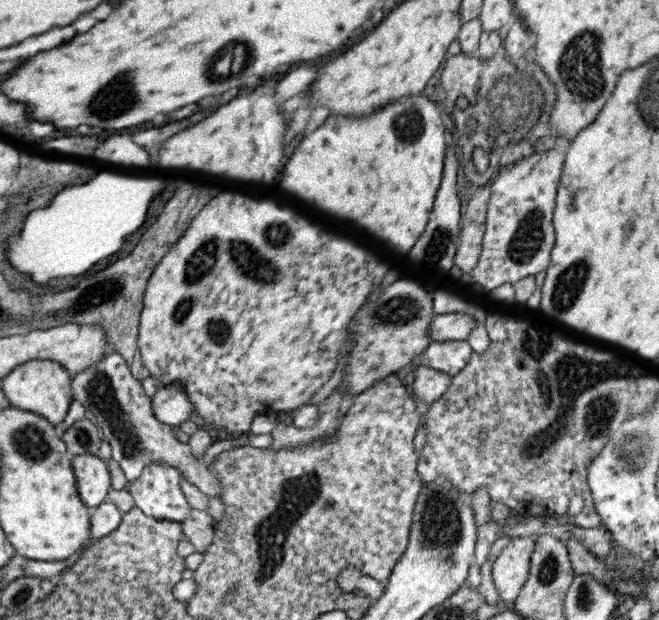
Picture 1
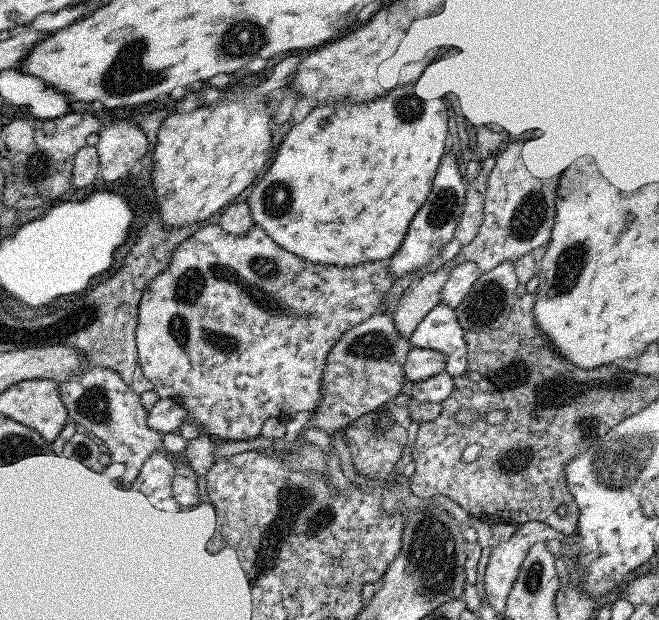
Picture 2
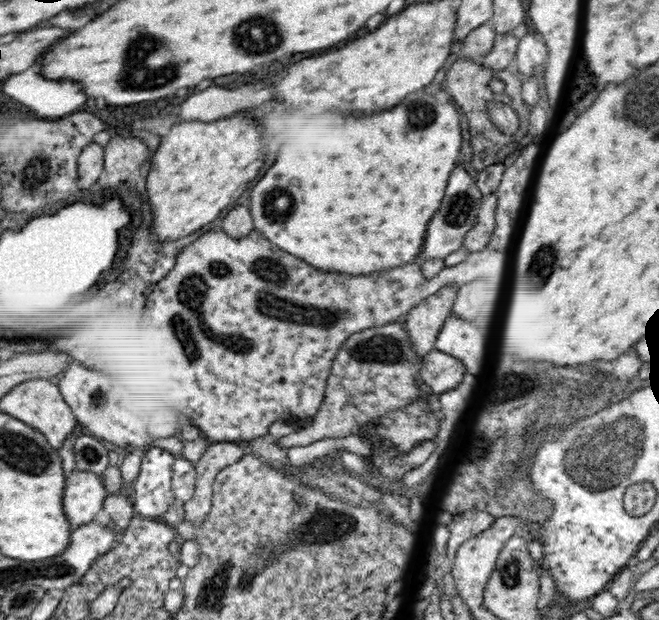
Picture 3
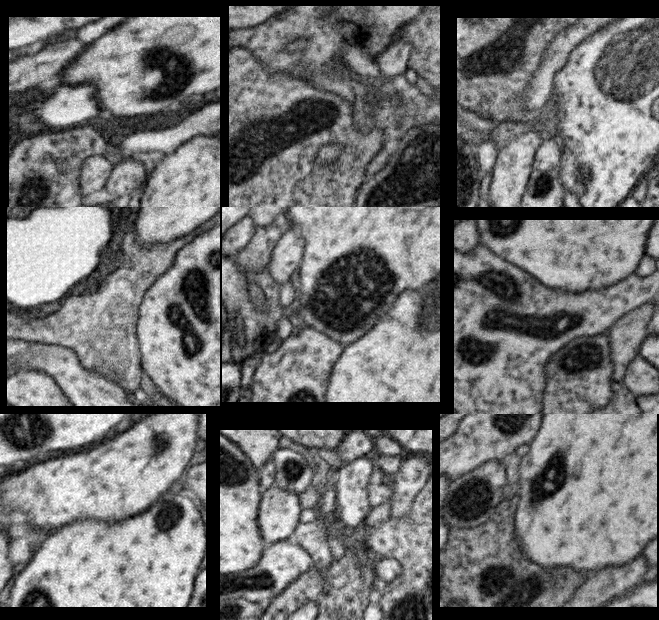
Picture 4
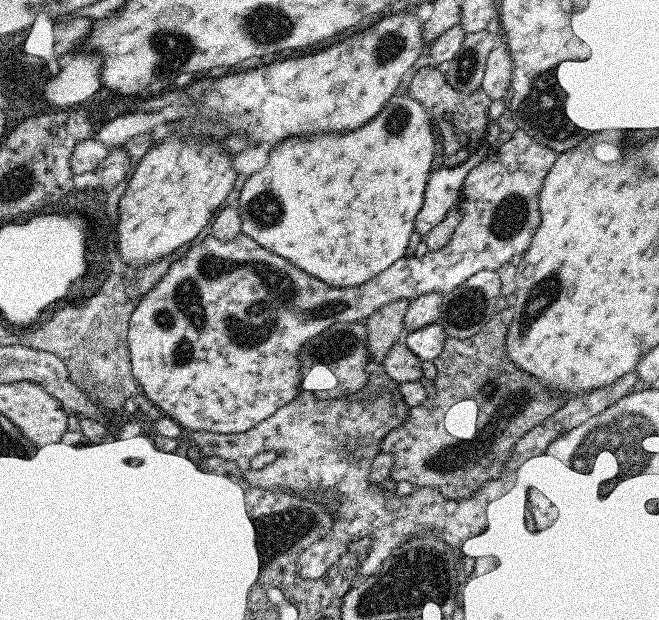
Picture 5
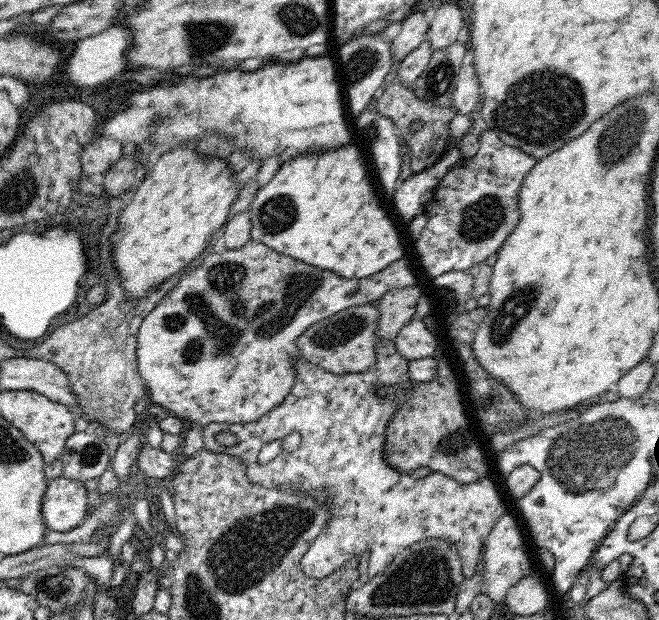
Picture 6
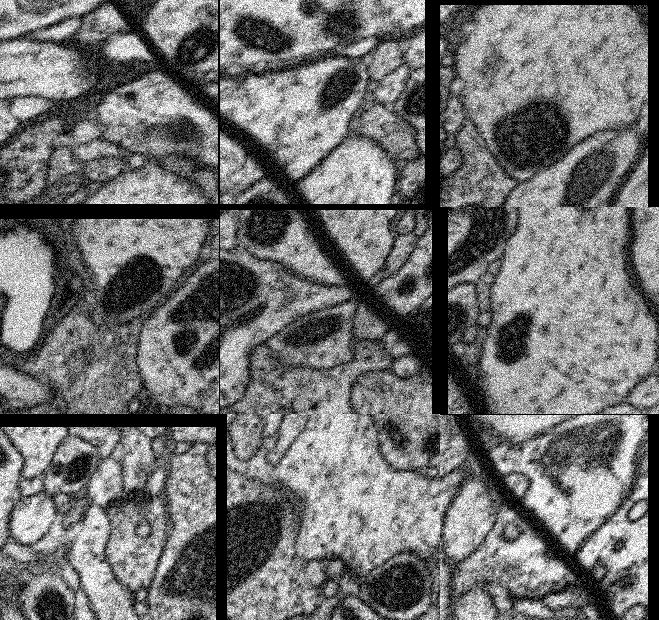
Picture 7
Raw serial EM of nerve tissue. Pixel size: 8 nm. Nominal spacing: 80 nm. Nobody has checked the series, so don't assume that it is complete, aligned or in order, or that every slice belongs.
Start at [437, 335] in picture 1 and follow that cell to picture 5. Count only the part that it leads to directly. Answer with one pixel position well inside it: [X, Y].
[403, 366]

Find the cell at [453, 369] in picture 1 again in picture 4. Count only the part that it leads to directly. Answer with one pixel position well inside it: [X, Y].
[652, 408]

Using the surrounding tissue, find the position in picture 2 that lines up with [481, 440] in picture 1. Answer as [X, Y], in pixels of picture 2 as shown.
[471, 460]

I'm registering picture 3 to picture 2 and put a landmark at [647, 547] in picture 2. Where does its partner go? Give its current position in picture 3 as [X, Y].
[637, 544]

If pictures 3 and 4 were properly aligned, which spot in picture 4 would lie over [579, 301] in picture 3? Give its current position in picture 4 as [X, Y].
[597, 499]

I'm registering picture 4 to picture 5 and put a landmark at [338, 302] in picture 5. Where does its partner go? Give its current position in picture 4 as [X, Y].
[572, 315]

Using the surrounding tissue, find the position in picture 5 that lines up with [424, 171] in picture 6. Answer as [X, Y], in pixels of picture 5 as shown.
[449, 165]

